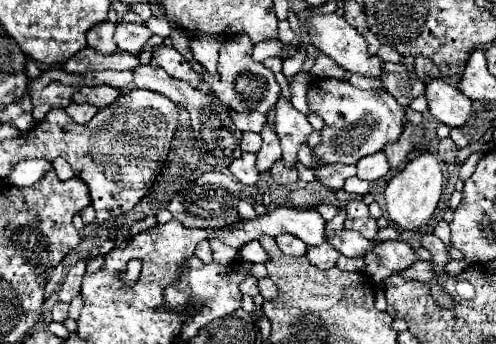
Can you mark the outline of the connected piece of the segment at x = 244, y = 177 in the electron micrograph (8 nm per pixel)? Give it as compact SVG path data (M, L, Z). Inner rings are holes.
M243 152L242 157L238 157L231 163L229 170L241 183L251 186L260 178L260 172L256 169L255 163L255 154Z

